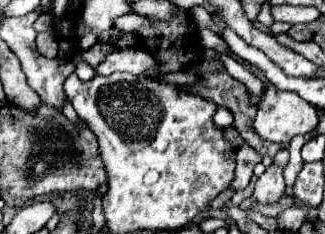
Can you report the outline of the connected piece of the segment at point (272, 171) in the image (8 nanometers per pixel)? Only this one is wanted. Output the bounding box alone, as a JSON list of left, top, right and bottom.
[254,163,284,203]

